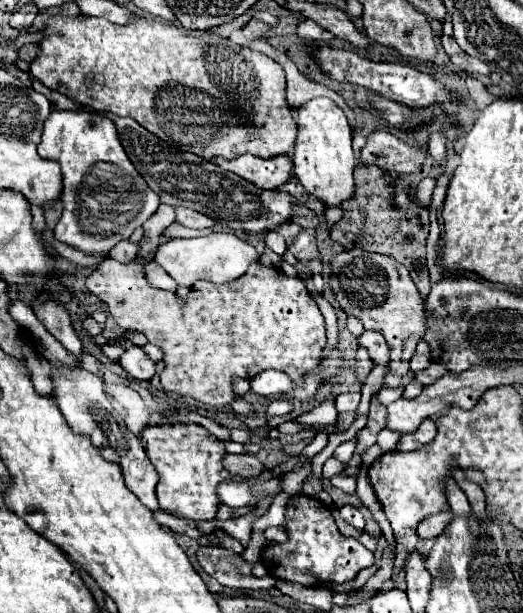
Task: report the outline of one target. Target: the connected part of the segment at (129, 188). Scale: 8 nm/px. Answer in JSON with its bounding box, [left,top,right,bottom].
[38,110,160,254]

